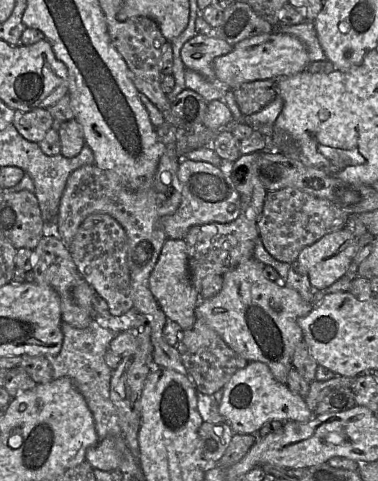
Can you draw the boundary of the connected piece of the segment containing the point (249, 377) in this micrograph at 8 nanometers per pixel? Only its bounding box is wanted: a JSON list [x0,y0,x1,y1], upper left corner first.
[219,362,316,434]

